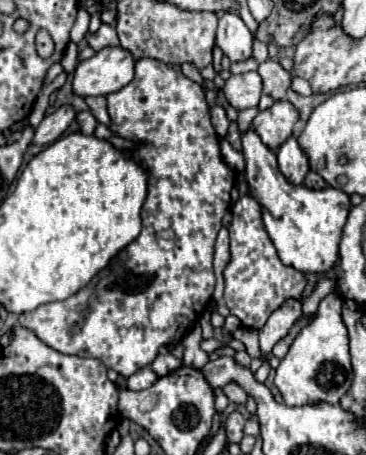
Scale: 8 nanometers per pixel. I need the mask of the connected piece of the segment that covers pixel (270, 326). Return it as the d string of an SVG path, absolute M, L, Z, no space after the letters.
M290 298L290 302L284 302L278 310L274 310L274 314L270 314L268 322L262 326L262 330L260 330L260 350L262 350L260 360L264 366L260 366L260 370L254 373L258 382L264 383L268 377L268 370L270 370L268 352L292 328L292 324L300 316L302 316L302 302Z

